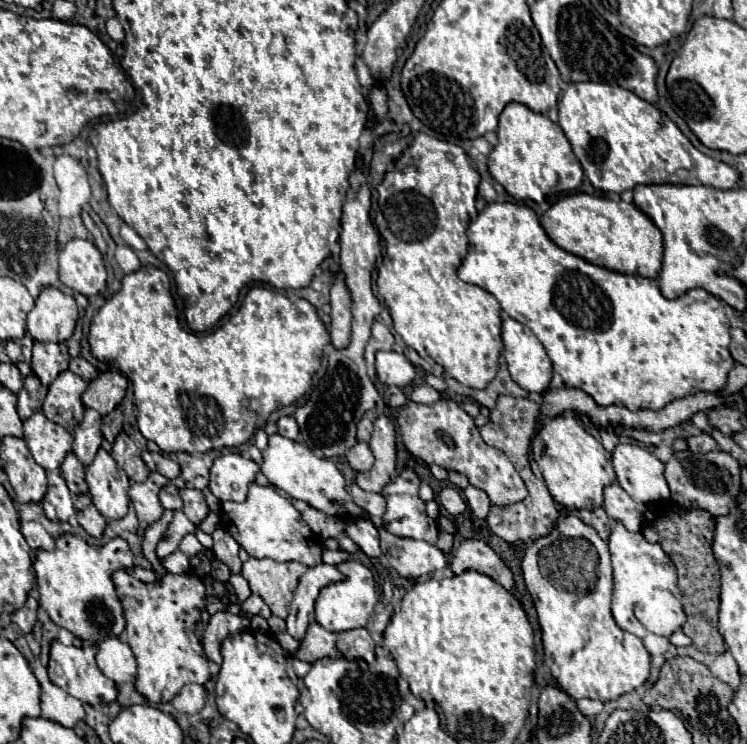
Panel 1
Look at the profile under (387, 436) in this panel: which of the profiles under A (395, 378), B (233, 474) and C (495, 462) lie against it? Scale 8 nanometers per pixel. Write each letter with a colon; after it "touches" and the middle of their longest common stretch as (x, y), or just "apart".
A: apart
B: apart
C: touches (396, 429)

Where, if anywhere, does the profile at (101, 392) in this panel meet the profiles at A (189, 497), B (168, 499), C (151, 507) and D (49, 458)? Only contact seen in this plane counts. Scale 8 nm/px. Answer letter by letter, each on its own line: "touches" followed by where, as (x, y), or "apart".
A: apart
B: apart
C: apart
D: apart

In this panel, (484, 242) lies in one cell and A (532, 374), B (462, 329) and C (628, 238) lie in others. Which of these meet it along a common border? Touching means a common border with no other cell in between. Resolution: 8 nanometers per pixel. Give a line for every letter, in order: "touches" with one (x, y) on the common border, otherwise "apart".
A: touches (533, 334)
B: touches (471, 283)
C: touches (587, 259)

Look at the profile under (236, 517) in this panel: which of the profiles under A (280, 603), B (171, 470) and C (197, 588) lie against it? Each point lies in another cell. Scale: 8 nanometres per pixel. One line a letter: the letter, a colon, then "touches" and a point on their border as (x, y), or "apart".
A: touches (264, 557)
B: apart
C: apart

